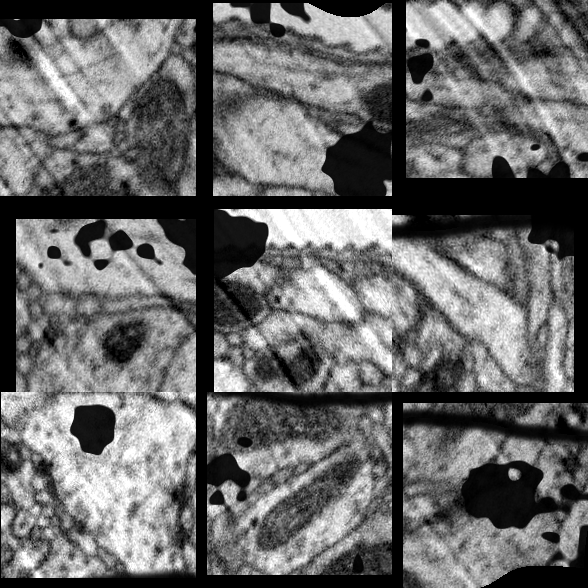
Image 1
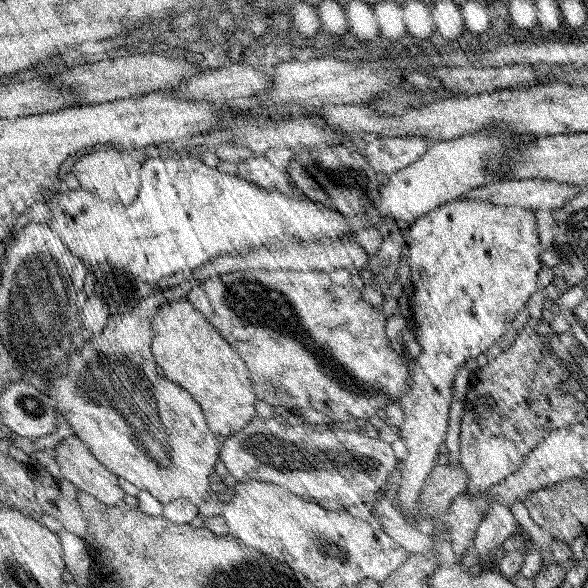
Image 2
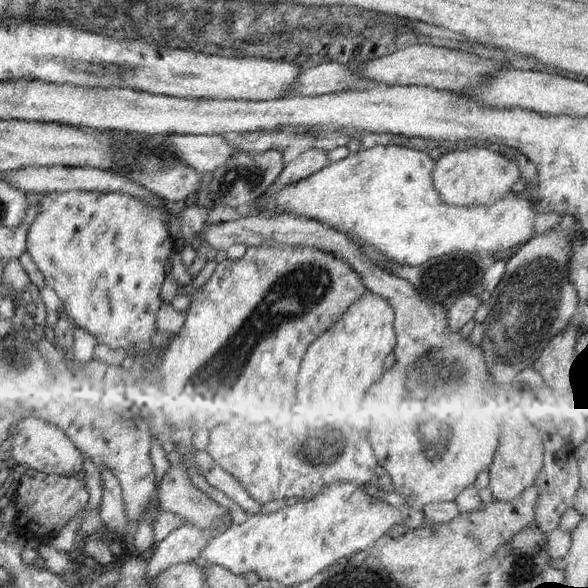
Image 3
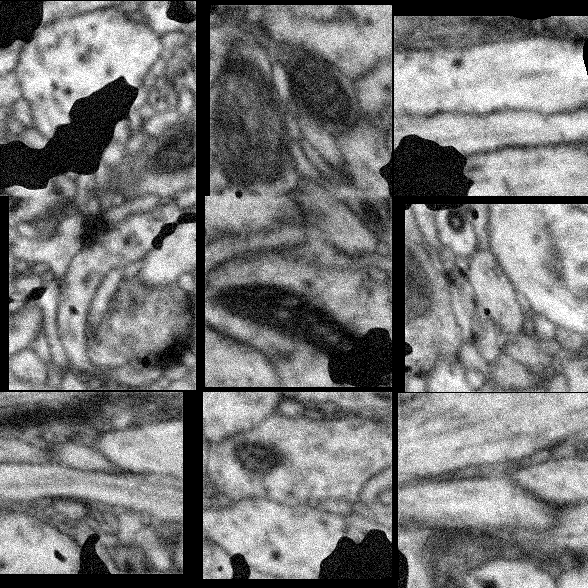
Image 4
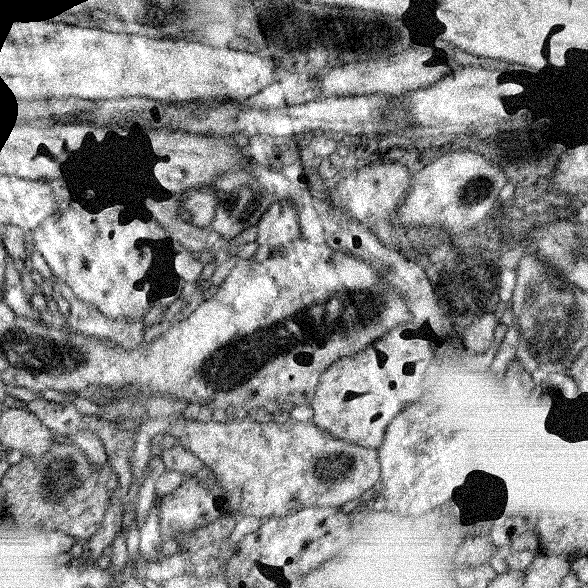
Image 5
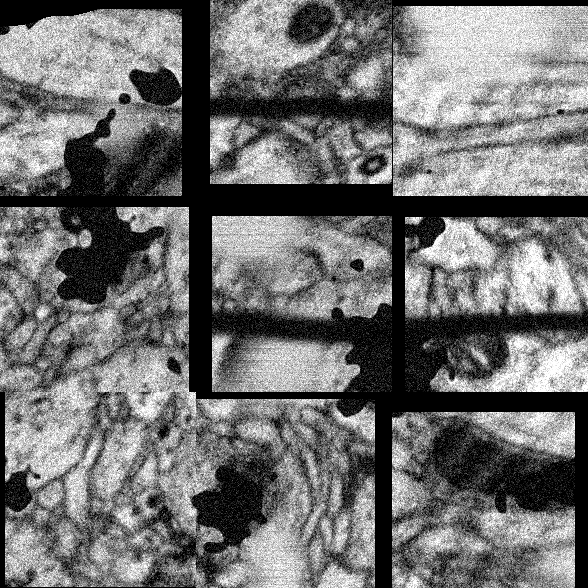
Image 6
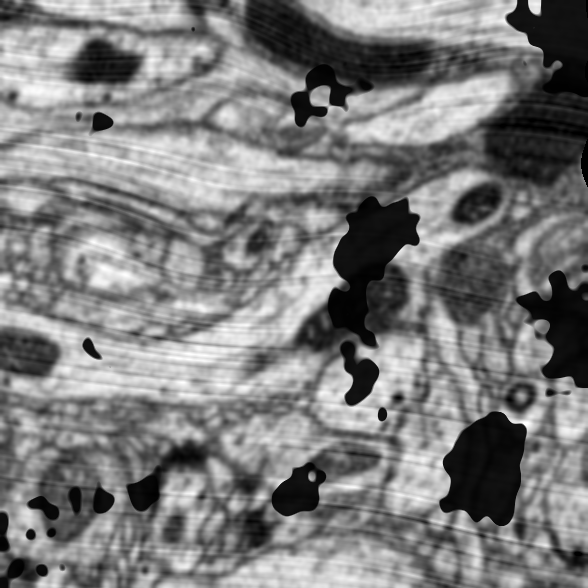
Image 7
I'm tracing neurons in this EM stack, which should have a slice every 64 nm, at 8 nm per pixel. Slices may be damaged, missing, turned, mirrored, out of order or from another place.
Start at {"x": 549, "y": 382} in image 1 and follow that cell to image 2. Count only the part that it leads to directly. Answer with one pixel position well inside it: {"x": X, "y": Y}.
{"x": 470, "y": 269}

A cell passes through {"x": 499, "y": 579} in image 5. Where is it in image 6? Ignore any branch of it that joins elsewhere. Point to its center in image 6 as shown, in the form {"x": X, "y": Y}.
{"x": 134, "y": 569}

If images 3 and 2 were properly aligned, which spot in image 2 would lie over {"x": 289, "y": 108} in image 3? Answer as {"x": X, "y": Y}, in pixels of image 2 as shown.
{"x": 293, "y": 113}

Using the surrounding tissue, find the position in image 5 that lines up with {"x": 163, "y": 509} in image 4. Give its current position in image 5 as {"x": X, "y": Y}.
{"x": 218, "y": 130}

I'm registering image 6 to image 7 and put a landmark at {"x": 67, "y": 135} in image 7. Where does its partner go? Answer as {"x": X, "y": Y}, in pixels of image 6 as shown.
{"x": 467, "y": 154}

